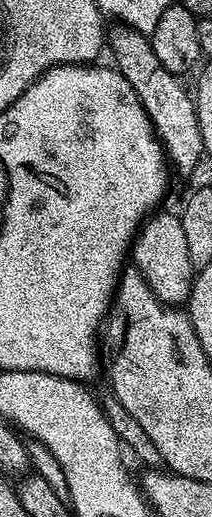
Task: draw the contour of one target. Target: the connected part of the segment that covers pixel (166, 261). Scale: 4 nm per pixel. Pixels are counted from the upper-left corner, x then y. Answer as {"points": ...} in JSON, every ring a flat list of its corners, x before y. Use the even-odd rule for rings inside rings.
{"points":[[166,209,158,210,141,225,131,248,131,263,137,272,151,285,151,293,159,301,170,305,188,304,193,288,195,268,191,265,191,252,187,249,187,237,183,233,180,214,173,215]]}

